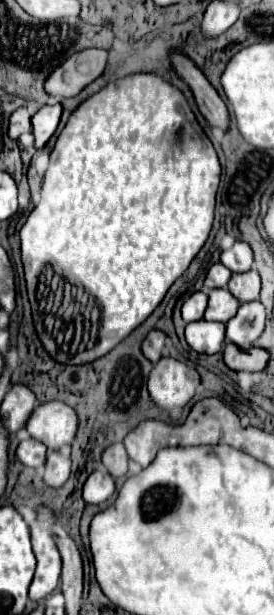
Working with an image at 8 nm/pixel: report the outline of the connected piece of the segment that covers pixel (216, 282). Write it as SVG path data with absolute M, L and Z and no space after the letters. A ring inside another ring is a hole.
M217 262L209 268L209 272L205 276L205 286L207 288L223 288L223 286L227 286L229 278L231 278L231 270L225 268L221 262Z

